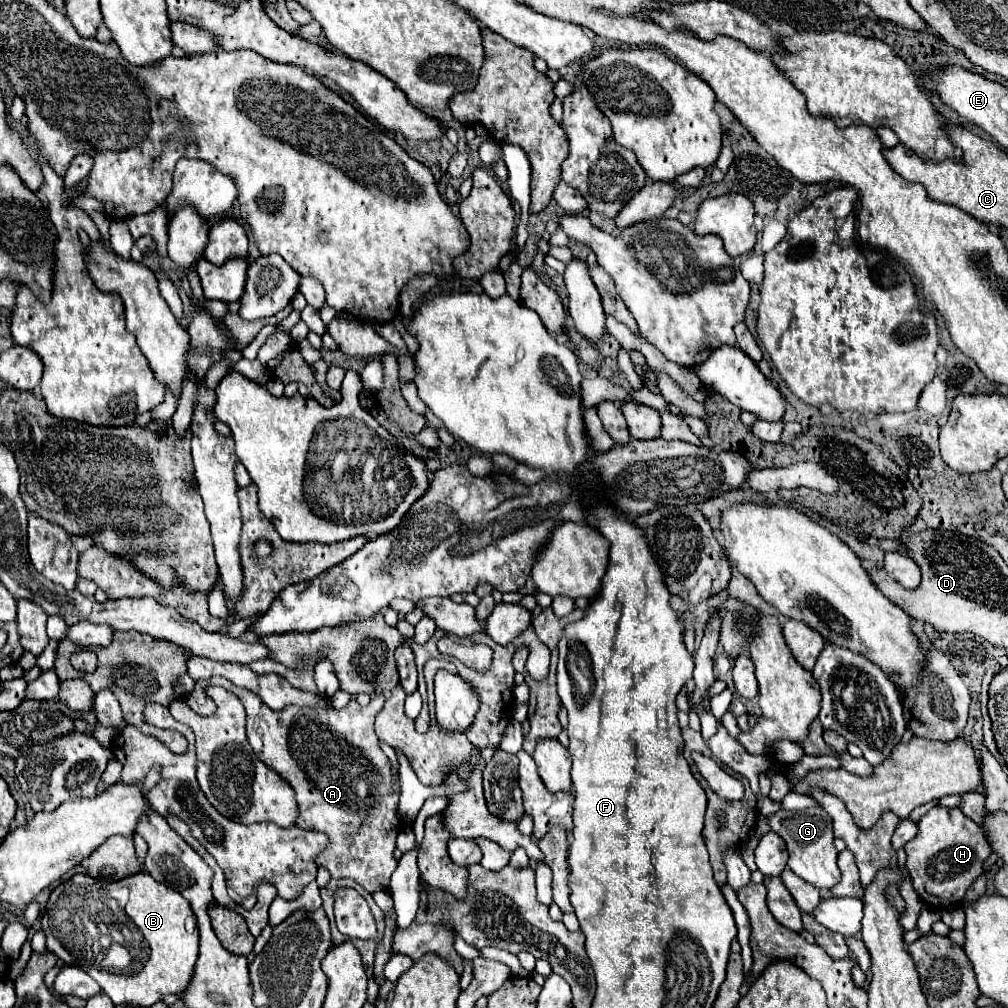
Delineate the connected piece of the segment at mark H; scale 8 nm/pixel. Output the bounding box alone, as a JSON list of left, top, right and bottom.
[904,806,992,910]

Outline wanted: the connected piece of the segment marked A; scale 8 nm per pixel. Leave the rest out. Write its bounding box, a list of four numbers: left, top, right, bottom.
[246,694,402,892]

